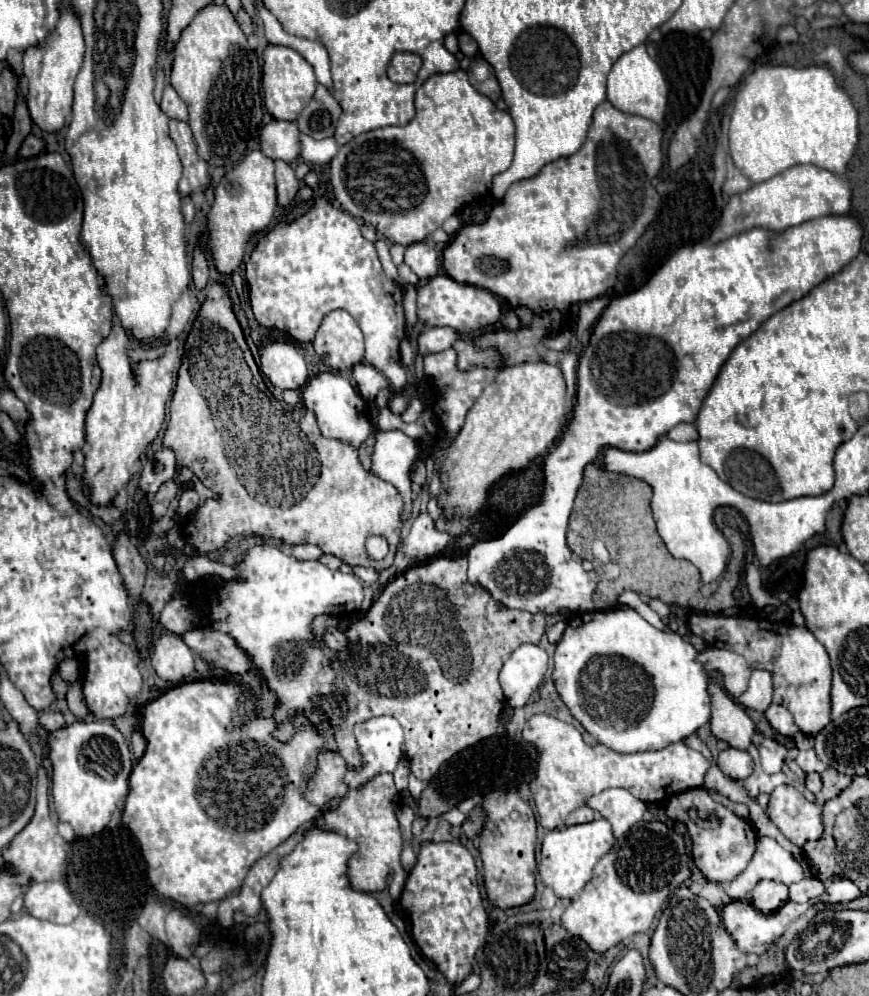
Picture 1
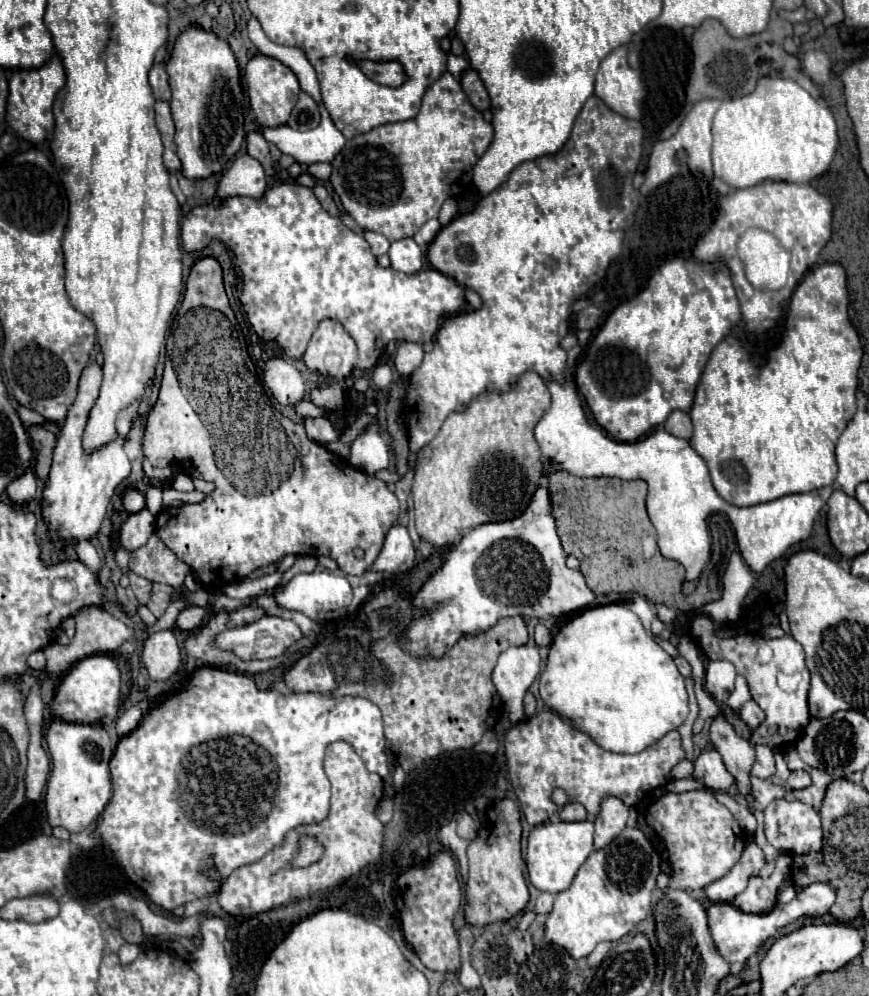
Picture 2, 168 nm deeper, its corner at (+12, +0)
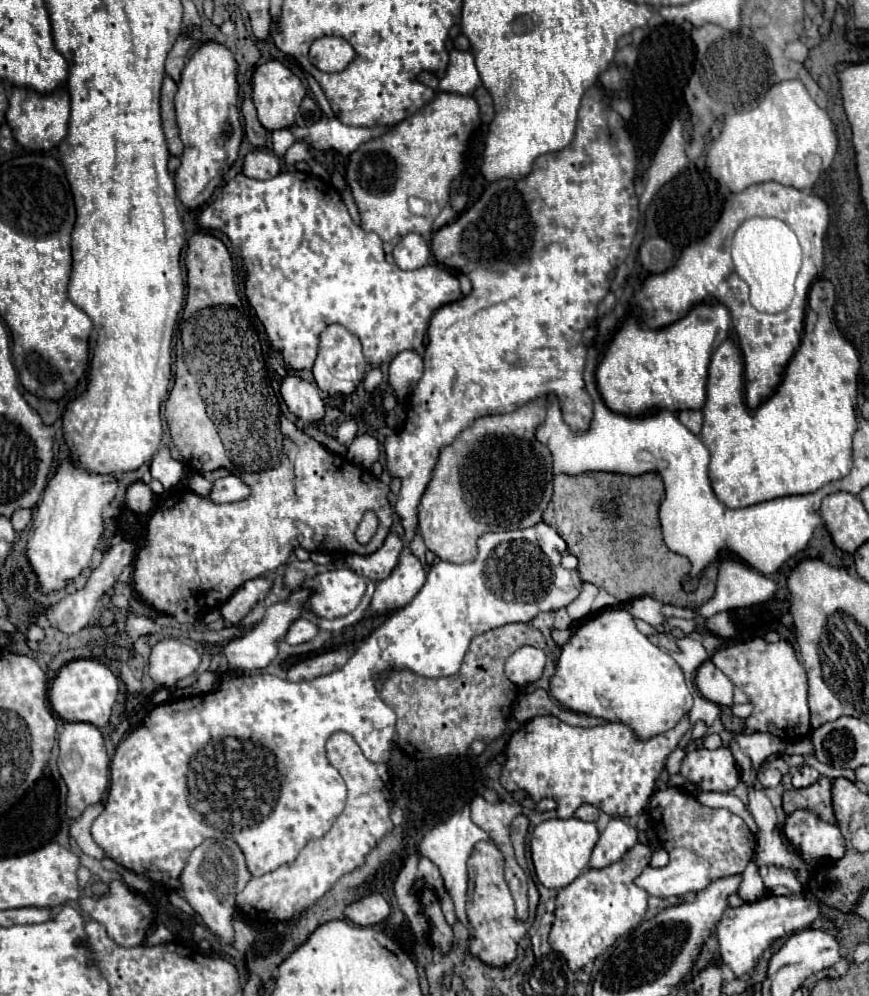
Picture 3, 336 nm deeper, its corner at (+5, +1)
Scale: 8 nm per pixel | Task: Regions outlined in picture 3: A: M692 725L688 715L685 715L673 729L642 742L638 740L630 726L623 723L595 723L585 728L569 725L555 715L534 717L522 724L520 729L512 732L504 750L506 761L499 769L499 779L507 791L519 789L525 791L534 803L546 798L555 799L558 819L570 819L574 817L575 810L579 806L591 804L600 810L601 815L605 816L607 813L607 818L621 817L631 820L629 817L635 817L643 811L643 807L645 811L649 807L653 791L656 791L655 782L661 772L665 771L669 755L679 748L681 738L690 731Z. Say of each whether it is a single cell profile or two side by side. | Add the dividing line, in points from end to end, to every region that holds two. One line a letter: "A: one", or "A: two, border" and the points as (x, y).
A: one

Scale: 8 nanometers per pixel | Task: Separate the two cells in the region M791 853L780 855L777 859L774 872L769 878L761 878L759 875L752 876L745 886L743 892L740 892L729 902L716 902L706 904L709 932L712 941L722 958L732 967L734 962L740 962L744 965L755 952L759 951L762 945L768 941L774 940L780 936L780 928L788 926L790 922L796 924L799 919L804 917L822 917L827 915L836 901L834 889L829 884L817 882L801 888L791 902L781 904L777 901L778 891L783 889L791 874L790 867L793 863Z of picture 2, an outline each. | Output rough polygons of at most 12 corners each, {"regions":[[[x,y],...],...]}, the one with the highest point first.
{"regions":[[[791,853],[780,855],[769,878],[752,876],[732,905],[762,914],[776,905],[789,880]],[[817,882],[762,914],[708,903],[709,932],[729,965],[744,965],[780,928],[827,915],[834,889]]]}

